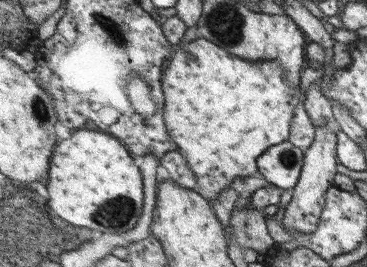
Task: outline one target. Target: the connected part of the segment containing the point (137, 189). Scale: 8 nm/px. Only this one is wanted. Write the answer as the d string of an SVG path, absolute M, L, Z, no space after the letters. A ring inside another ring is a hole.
M73 130L70 140L62 142L56 148L56 156L51 159L50 184L43 190L47 193L52 210L62 216L67 222L84 228L104 230L105 234L117 234L125 229L138 226L140 216L144 214L146 206L146 192L144 192L144 176L140 166L136 164L132 151L114 135L91 130Z

